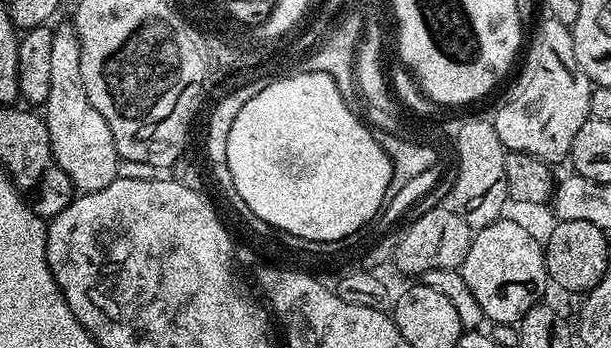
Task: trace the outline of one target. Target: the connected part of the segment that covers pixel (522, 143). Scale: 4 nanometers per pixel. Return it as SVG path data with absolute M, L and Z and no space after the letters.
M551 16L544 20L533 38L530 41L528 38L520 62L521 74L510 87L509 98L498 107L497 114L492 114L491 120L506 150L526 153L546 163L564 162L579 127L590 117L593 85L575 59L572 28Z

